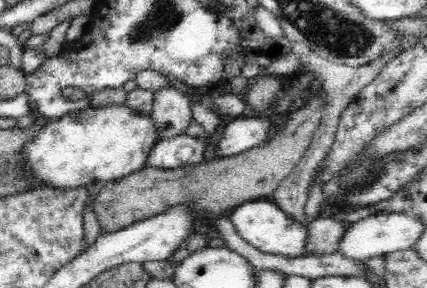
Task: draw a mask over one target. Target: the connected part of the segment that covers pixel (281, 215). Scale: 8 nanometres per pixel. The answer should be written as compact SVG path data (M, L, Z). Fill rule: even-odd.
M270 198L239 204L227 217L241 239L265 254L296 258L302 257L306 252L307 224L291 219L291 216L281 211Z

